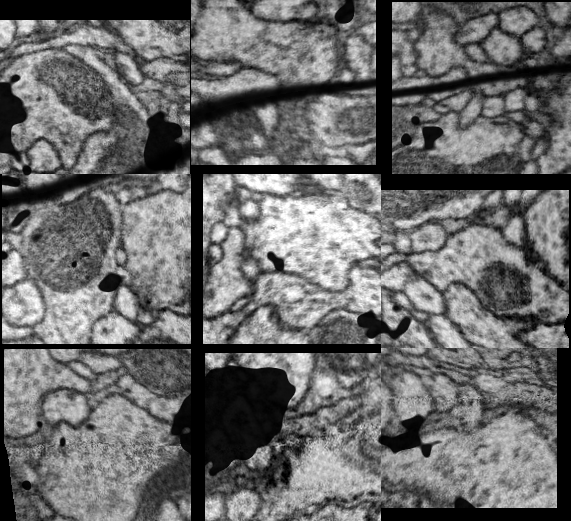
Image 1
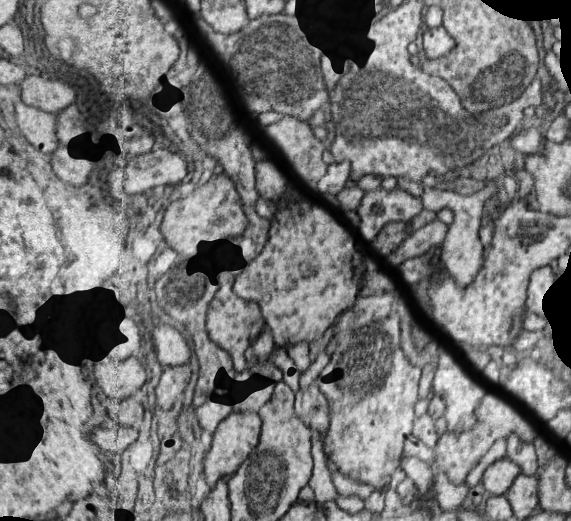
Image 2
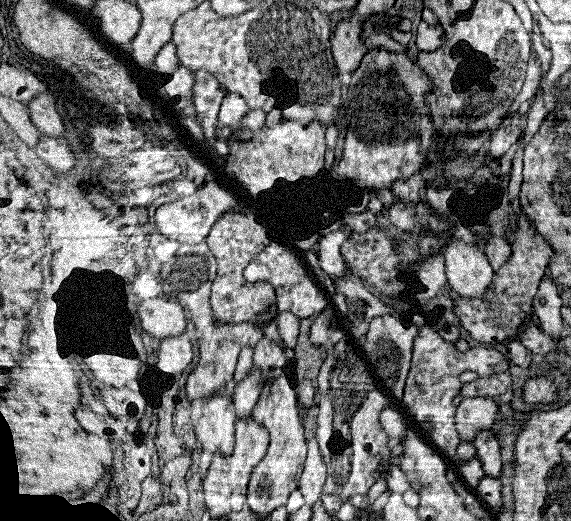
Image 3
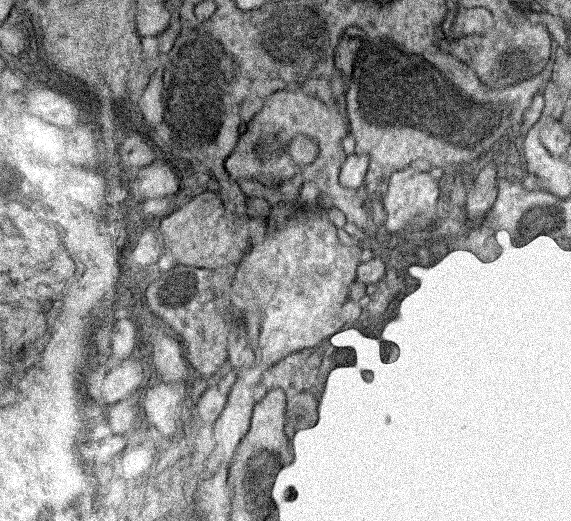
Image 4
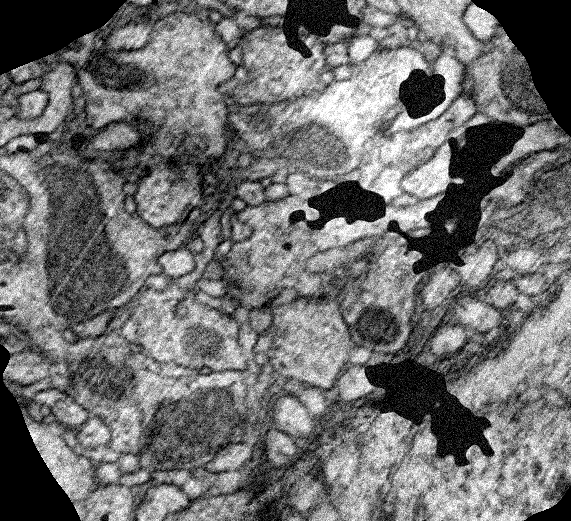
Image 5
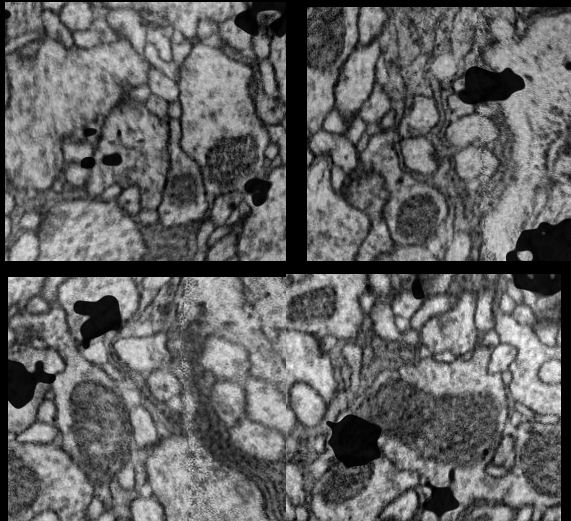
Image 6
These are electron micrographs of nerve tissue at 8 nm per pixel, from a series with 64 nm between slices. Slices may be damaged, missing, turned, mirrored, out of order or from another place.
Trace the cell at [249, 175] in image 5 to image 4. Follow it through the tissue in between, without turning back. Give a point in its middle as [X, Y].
[379, 302]

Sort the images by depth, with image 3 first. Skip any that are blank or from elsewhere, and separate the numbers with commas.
3, 1, 2, 6, 4, 5

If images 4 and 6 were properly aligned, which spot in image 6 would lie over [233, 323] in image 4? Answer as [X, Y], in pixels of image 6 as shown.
[354, 191]

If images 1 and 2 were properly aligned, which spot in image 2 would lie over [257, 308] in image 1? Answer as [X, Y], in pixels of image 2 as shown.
[244, 213]

